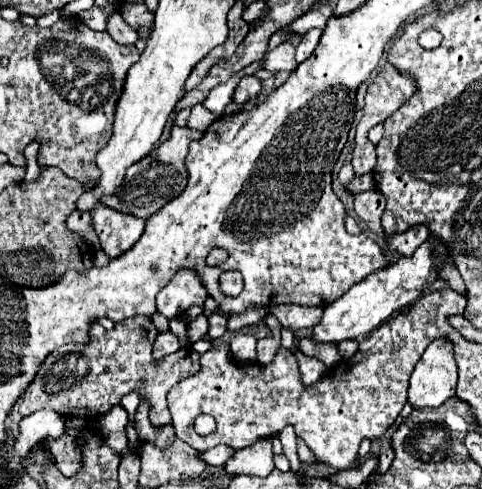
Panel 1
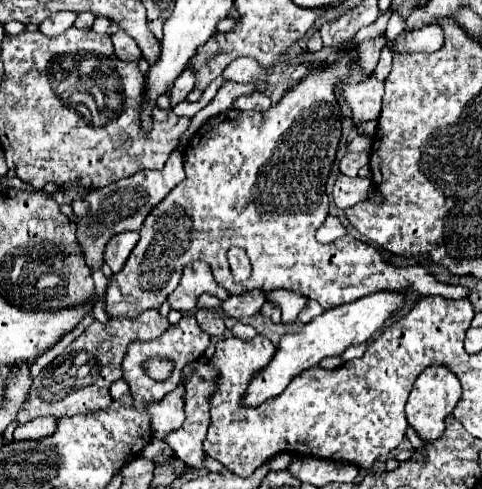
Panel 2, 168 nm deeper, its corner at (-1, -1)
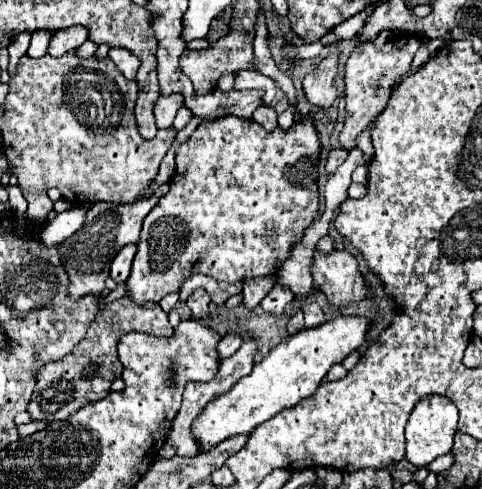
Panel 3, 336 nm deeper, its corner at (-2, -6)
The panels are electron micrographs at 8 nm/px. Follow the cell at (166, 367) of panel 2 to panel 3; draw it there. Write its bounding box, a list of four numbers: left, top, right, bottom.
[27,297,173,421]

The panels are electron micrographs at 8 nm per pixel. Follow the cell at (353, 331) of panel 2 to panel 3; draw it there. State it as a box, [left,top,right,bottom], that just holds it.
[193,315,371,451]

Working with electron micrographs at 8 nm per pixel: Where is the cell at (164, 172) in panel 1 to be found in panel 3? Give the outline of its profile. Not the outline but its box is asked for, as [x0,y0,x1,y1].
[61,183,169,299]

